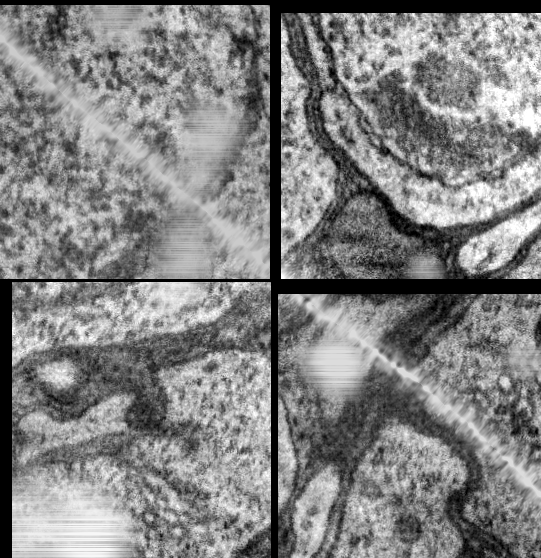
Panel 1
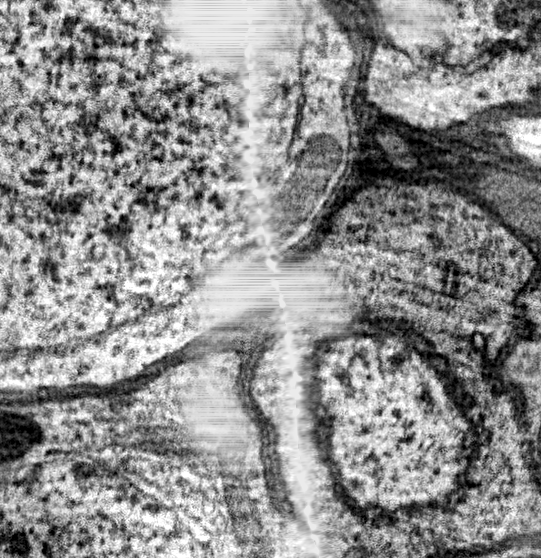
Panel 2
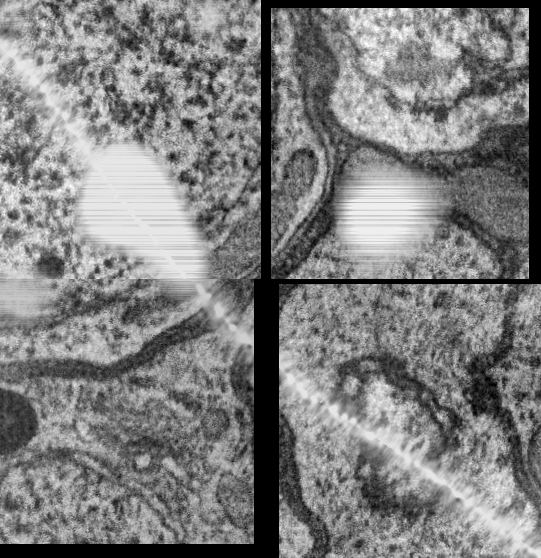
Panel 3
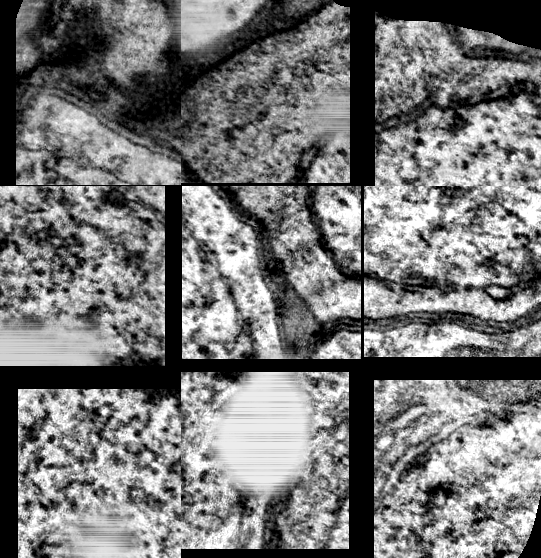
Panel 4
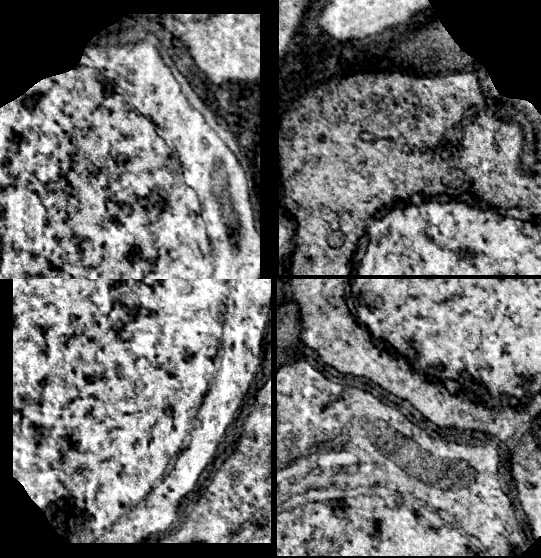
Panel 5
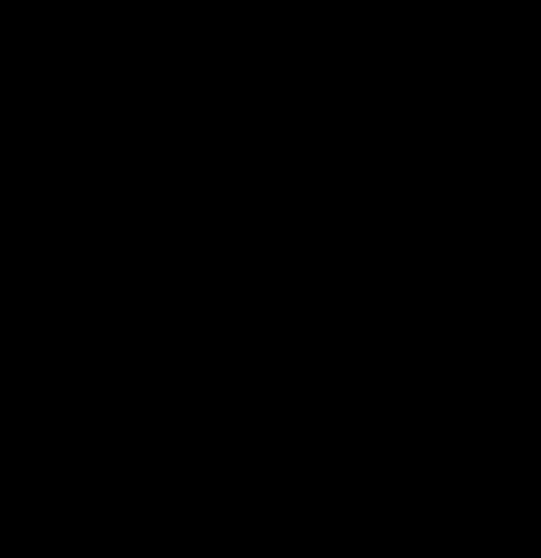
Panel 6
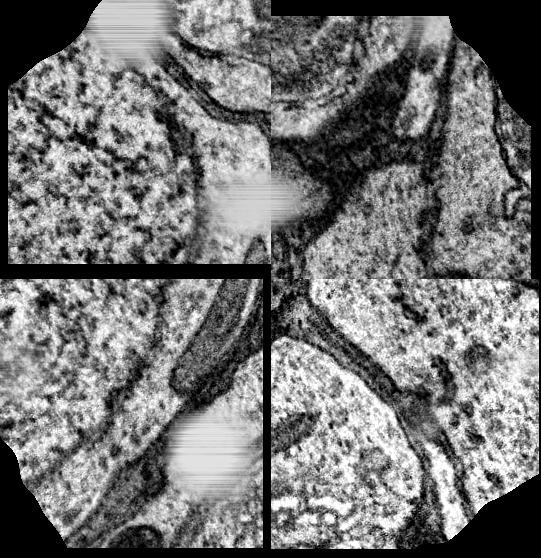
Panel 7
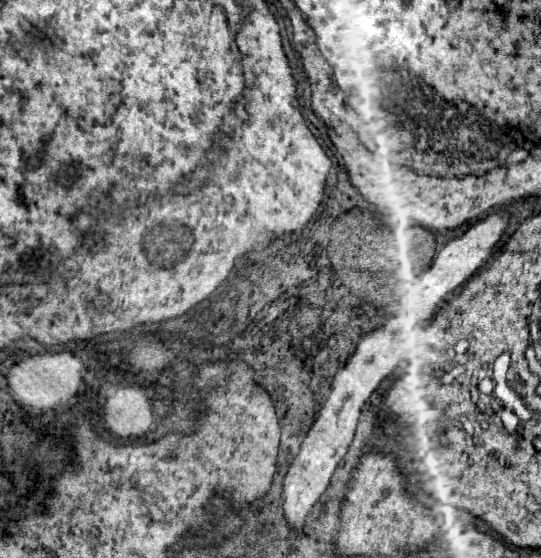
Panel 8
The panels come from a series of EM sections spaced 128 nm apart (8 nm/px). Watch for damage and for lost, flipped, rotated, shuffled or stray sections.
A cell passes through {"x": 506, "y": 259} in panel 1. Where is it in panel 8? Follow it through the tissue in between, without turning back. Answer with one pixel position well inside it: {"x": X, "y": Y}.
{"x": 325, "y": 445}

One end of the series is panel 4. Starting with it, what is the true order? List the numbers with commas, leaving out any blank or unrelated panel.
4, 5, 2, 3, 7, 1, 8

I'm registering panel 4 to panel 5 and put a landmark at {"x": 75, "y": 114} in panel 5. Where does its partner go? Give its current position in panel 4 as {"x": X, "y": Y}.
{"x": 8, "y": 201}

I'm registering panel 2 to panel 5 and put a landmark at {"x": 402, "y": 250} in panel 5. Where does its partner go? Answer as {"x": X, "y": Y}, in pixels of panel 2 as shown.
{"x": 375, "y": 337}

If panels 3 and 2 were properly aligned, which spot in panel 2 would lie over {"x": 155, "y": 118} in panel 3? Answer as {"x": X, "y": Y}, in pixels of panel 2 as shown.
{"x": 174, "y": 135}

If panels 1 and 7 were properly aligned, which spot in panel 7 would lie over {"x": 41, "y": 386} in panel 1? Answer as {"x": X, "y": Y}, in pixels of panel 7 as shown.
{"x": 125, "y": 497}

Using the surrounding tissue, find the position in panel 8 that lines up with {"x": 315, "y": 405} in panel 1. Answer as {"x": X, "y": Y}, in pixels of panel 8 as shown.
{"x": 303, "y": 393}

